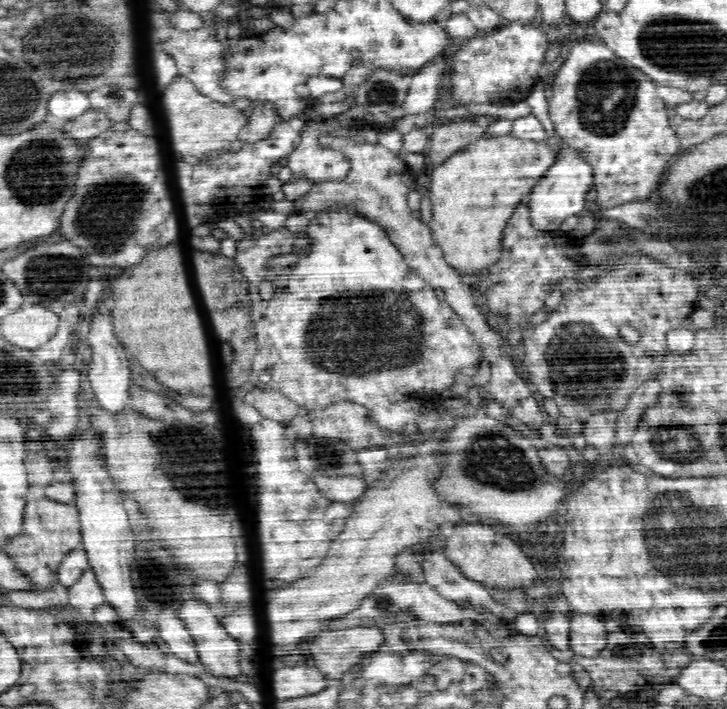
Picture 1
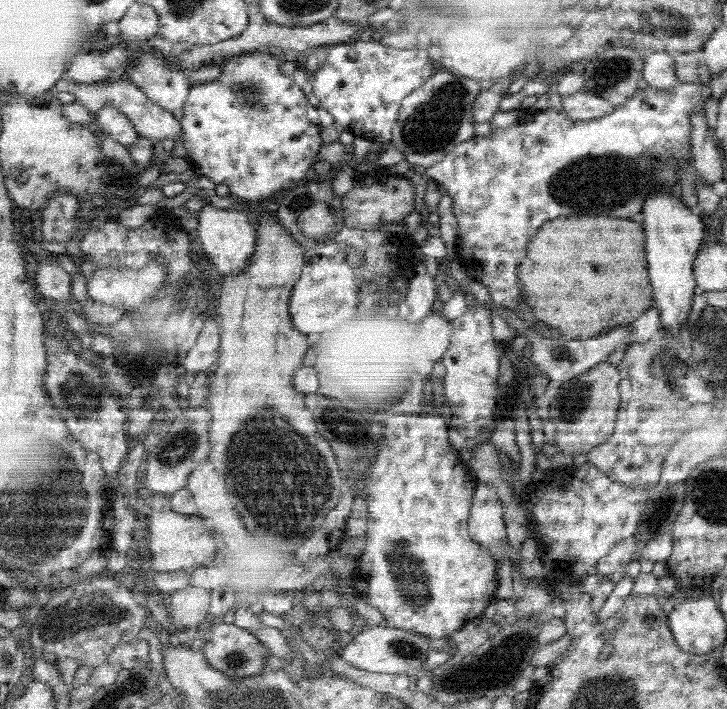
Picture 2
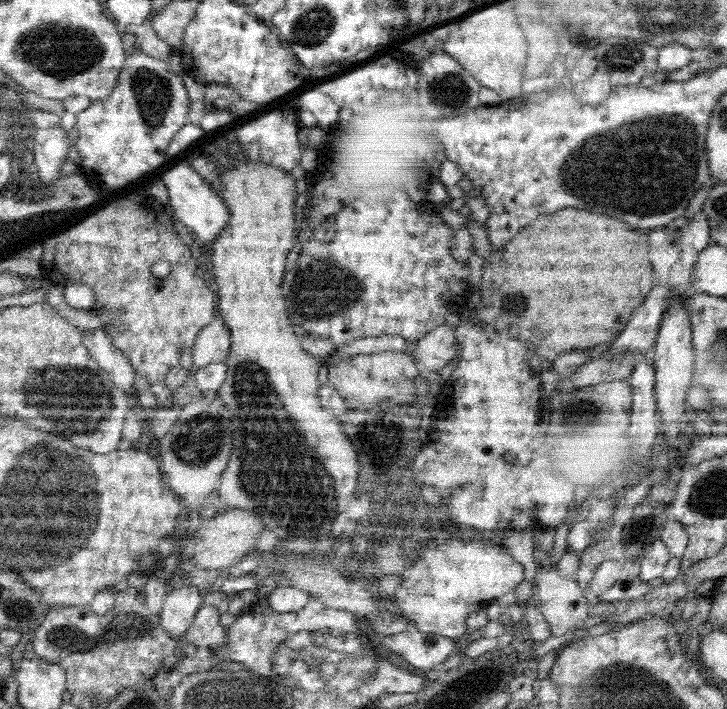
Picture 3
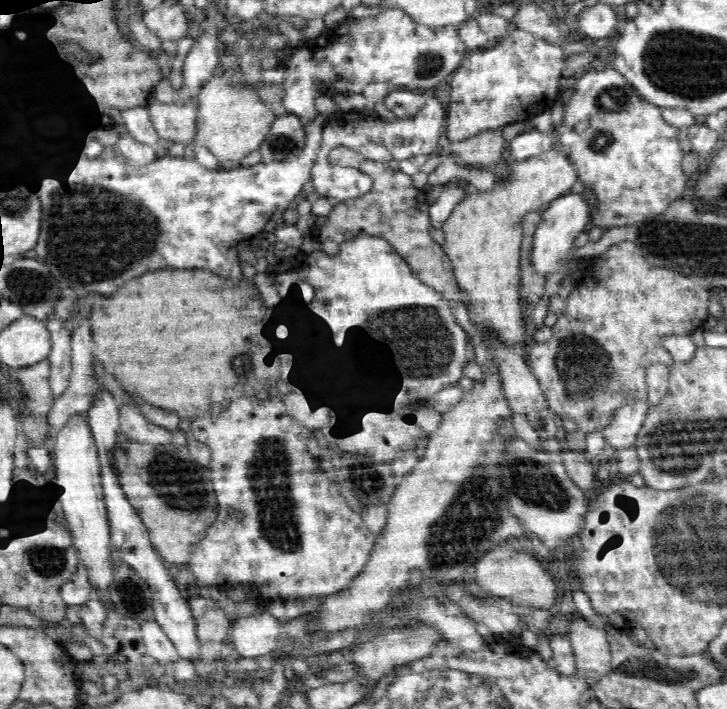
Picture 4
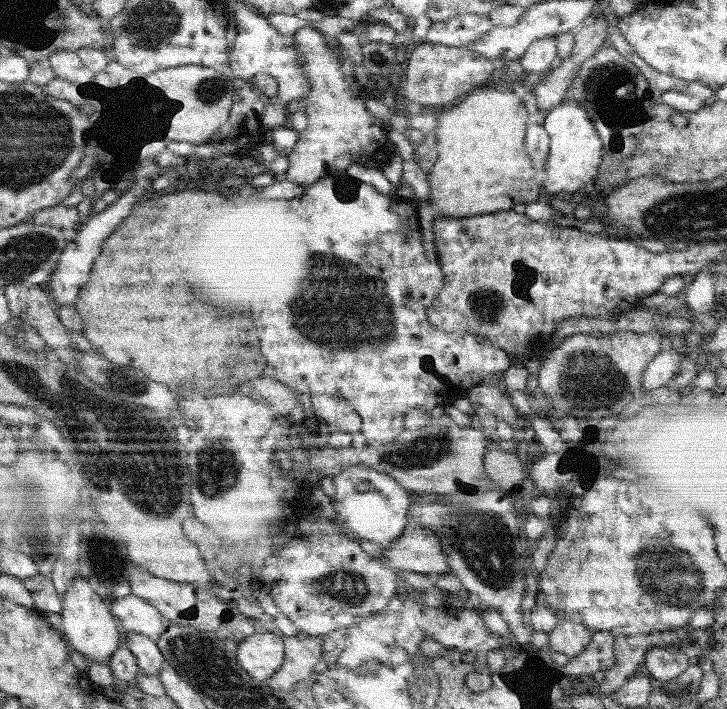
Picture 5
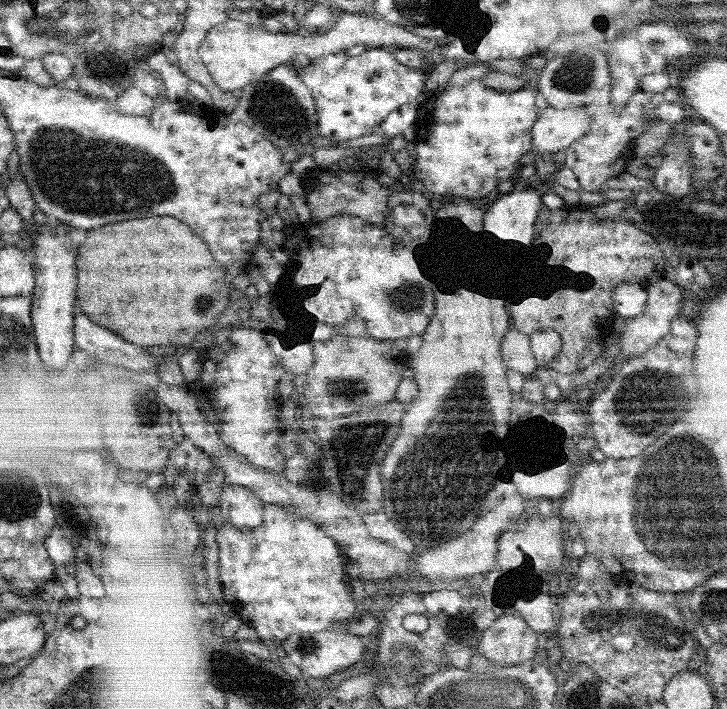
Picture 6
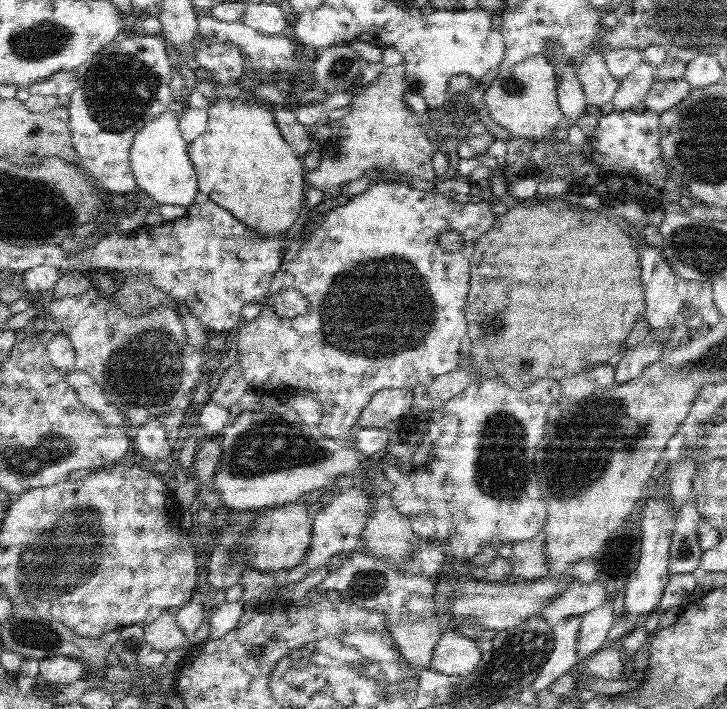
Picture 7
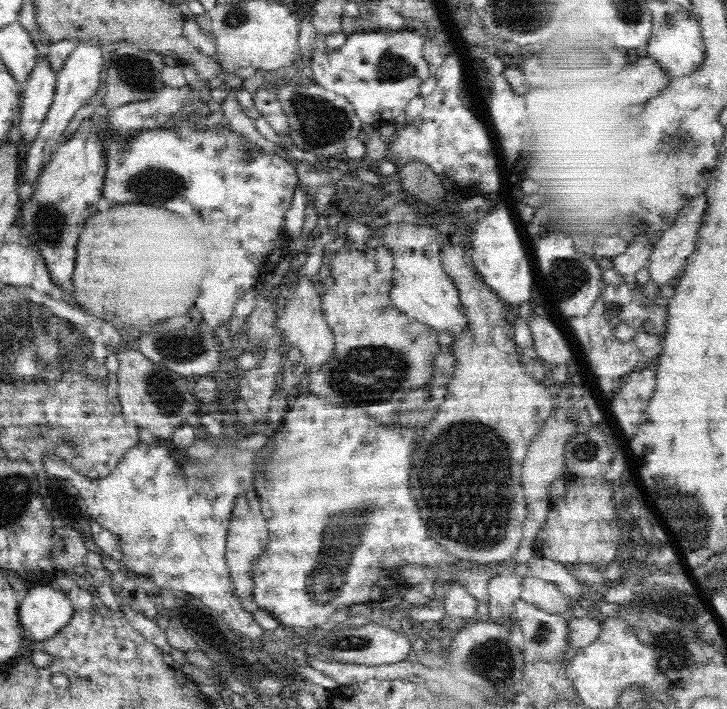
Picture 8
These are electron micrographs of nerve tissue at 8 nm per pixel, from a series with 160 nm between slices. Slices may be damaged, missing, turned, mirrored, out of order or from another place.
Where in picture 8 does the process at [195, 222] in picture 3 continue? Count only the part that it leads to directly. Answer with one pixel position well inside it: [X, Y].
[503, 246]

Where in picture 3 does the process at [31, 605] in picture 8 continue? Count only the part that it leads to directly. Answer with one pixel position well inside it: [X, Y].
[726, 659]

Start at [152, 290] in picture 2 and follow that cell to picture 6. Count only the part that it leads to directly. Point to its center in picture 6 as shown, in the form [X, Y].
[629, 299]

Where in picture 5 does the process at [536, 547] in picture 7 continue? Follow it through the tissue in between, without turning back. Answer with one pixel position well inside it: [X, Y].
[209, 543]

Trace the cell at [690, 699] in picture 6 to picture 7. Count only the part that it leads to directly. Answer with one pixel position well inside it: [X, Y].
[65, 670]

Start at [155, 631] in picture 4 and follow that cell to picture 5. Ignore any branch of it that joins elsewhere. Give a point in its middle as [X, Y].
[150, 661]

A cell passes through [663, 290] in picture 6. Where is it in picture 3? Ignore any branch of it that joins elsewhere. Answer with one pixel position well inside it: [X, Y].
[98, 343]

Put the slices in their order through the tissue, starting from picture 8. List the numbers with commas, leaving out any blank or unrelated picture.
8, 2, 6, 3, 4, 1, 7, 5

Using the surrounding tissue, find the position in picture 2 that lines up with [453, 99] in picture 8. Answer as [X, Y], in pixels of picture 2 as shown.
[294, 108]

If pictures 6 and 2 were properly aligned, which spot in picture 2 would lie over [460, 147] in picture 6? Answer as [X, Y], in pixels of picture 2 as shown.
[266, 147]

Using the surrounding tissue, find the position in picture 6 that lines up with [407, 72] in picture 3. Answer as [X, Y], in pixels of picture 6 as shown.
[313, 84]

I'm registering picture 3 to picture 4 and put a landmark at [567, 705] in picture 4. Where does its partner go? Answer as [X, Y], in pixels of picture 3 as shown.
[200, 669]

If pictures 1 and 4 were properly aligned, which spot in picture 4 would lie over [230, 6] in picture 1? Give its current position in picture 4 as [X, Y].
[255, 23]

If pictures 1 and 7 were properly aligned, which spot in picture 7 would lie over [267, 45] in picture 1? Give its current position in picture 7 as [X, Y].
[447, 16]

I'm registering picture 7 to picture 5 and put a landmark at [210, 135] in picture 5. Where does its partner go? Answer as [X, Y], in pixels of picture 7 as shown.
[516, 135]

